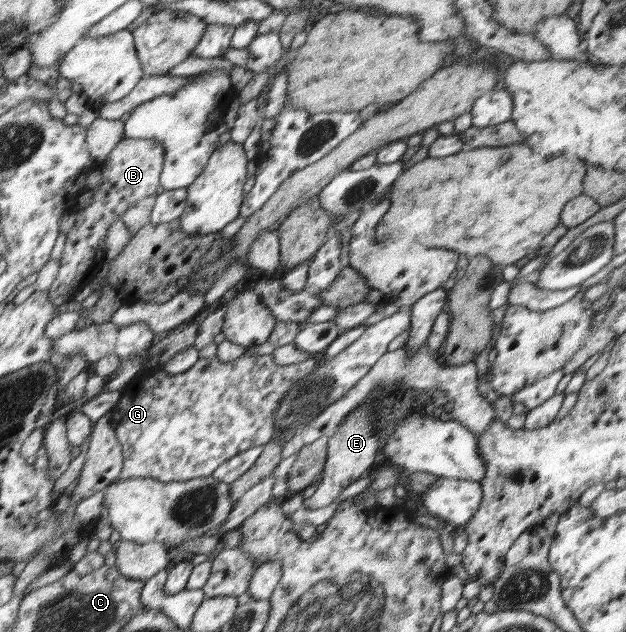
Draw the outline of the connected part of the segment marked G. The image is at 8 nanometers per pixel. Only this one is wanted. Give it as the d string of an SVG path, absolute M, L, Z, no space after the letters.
M246 352L231 363L221 363L217 355L199 358L191 369L175 375L167 375L164 369L152 370L147 374L141 371L126 384L120 399L109 411L109 426L113 428L124 455L124 467L116 483L138 477L162 483L208 477L238 453L245 452L251 446L265 446L275 436L273 415L283 397L301 377L315 369L319 360L320 357L313 357L293 365L277 365L271 354L250 355Z

